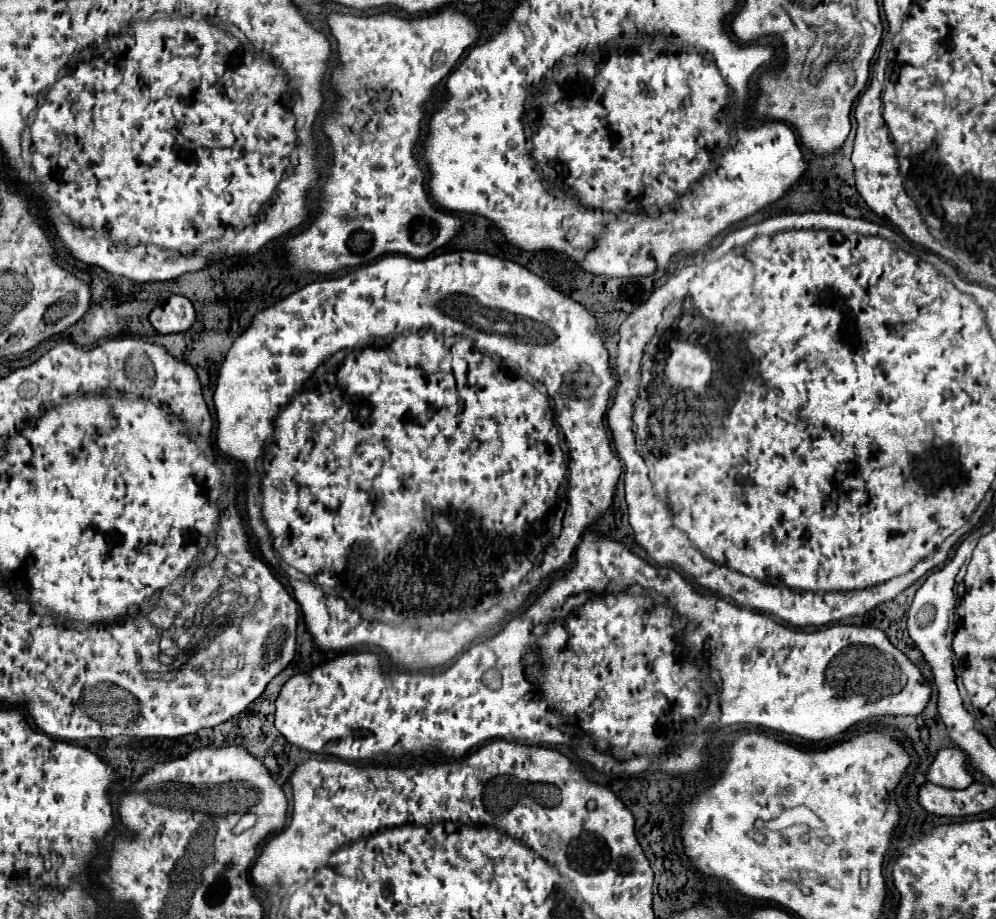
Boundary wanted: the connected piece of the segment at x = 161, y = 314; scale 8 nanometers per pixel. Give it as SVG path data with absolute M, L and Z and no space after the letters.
M172 295L166 305L156 307L150 313L150 323L158 333L184 333L194 325L194 321L194 307L184 295Z

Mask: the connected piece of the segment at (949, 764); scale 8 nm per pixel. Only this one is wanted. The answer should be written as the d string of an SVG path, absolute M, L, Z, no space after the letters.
M940 749L928 769L928 781L948 789L964 789L974 779L966 767L966 755L960 749Z

